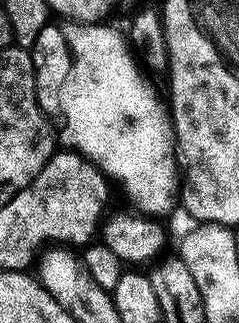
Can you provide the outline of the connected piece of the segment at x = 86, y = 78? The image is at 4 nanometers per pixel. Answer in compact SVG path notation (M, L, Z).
M60 21L60 24L49 25L46 29L42 29L42 33L38 33L38 41L34 48L35 54L38 56L36 63L36 96L40 102L40 108L48 116L49 120L54 121L55 130L58 132L58 139L65 148L71 149L77 155L83 155L85 159L100 168L101 174L109 180L120 182L120 187L124 190L124 195L137 207L135 210L144 217L161 217L172 206L177 206L178 195L176 199L176 190L182 187L182 171L178 166L178 156L176 154L176 132L172 129L172 116L169 110L160 101L160 95L154 88L148 84L146 76L140 72L140 67L136 64L134 56L128 52L128 45L123 37L119 35L112 27L104 27L100 23L74 23L71 21Z

